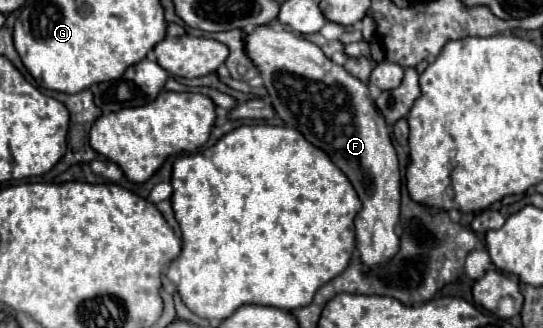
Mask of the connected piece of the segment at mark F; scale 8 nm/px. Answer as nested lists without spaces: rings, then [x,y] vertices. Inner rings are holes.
[[[268,23],[246,33],[244,49],[260,71],[276,115],[322,149],[356,189],[362,201],[362,209],[354,219],[362,261],[376,265],[390,259],[400,245],[396,235],[400,219],[400,167],[388,123],[378,113],[368,85],[352,77],[342,65],[332,63],[312,41],[292,31],[276,31]]]

